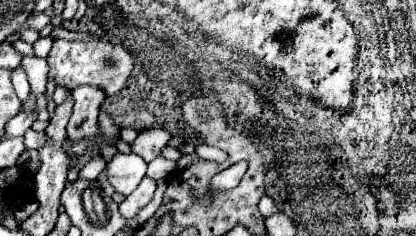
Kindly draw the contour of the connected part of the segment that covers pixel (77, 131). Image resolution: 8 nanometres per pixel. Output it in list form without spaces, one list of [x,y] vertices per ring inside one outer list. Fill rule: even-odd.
[[[81,85],[81,87],[73,89],[73,97],[75,97],[75,107],[73,107],[73,115],[67,123],[67,137],[71,141],[77,141],[77,139],[83,139],[89,135],[93,135],[97,139],[95,149],[81,157],[81,161],[79,161],[79,169],[81,169],[93,155],[99,155],[101,131],[99,131],[99,123],[97,123],[97,111],[105,99],[105,93],[99,87]]]

